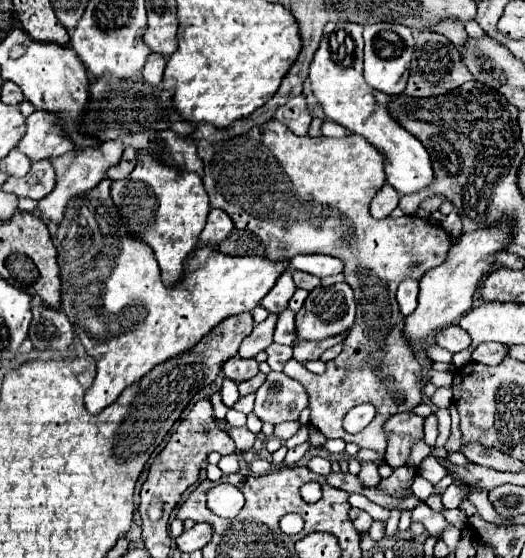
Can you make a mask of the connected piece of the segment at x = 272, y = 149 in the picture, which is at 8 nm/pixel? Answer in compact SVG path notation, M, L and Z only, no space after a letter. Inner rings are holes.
M270 120L262 126L252 128L248 134L210 144L208 140L198 140L198 156L204 162L204 188L210 196L210 206L224 210L236 228L254 232L266 244L266 258L280 262L290 260L296 254L330 254L344 262L346 282L354 290L356 298L356 322L350 328L344 350L330 362L326 362L326 372L308 372L298 360L288 360L284 374L298 380L308 394L310 424L318 428L326 438L342 438L344 442L354 442L360 448L372 448L378 454L386 450L384 422L398 414L416 408L422 402L422 366L414 358L414 350L406 338L402 338L404 316L396 302L396 288L406 278L420 280L428 270L440 266L452 244L450 236L434 226L428 219L404 215L400 218L376 220L370 216L370 200L386 182L384 178L384 156L370 146L362 136L350 134L346 138L310 138L296 136L284 124ZM320 208L330 208L322 214ZM370 402L376 408L374 420L360 432L348 434L342 428L344 414L362 404Z

